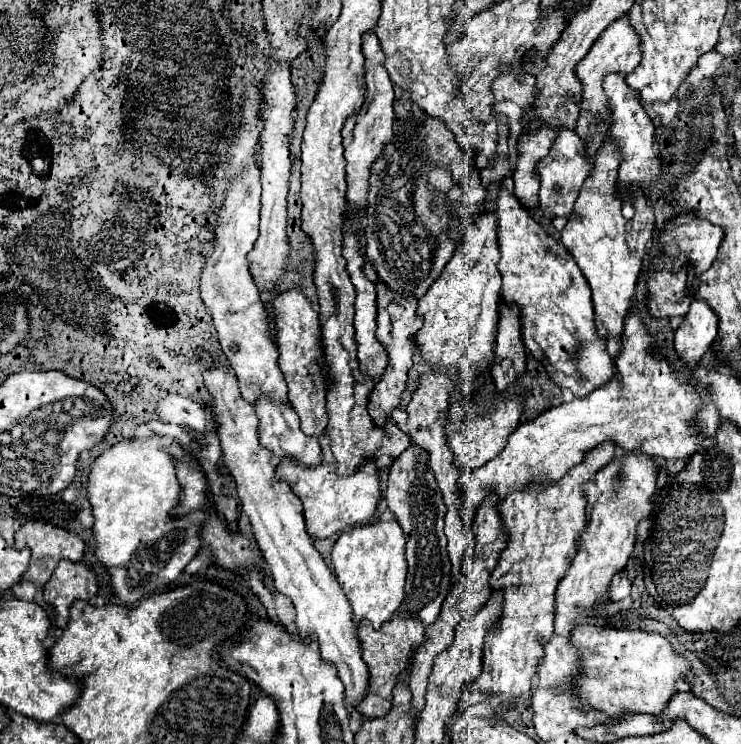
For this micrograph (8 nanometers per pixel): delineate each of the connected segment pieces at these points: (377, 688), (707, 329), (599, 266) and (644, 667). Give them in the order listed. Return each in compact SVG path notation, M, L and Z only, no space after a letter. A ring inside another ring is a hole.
M400 613L392 615L392 619L386 621L380 629L370 627L370 623L366 623L366 621L358 623L358 635L364 645L362 659L368 663L368 669L370 669L370 691L368 691L366 699L358 705L358 711L364 717L378 717L378 715L386 715L390 711L396 677L402 669L406 669L412 647L416 643L424 641L424 629L426 627L422 623L418 623L418 619L402 617Z
M694 299L690 311L686 313L682 325L676 331L674 347L690 367L700 359L700 355L710 347L718 335L718 317L704 299Z
M612 145L610 149L600 149L596 153L592 177L588 177L586 183L582 185L580 197L574 205L574 211L582 215L582 221L570 219L562 231L564 247L572 253L592 289L596 333L606 339L608 353L612 355L612 359L616 359L622 349L624 317L630 309L636 281L642 269L644 255L648 251L648 241L652 241L652 229L654 229L654 211L648 199L640 193L638 197L634 197L634 209L636 209L634 219L626 221L620 215L622 201L616 191L616 183L621 161L622 155L618 155L616 149L612 149ZM604 159L610 161L610 165L604 165Z
M578 623L572 645L582 655L582 675L576 679L578 697L614 719L620 719L622 713L660 715L678 693L676 683L692 677L688 659L674 651L668 637L654 631L616 625L600 629L590 623Z

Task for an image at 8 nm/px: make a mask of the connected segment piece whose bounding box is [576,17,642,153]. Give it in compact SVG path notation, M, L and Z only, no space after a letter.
M622 17L618 21L614 21L600 37L598 41L592 45L592 49L588 51L588 55L576 65L576 75L580 77L582 85L584 85L584 101L580 103L580 119L576 125L576 133L586 141L586 153L592 151L596 153L598 147L602 145L602 135L590 135L588 133L588 125L590 123L598 123L602 119L606 119L604 115L608 113L606 109L606 97L602 91L602 77L608 71L620 71L620 73L630 73L642 59L642 51L640 51L640 35L634 31L634 27L630 27L628 17Z

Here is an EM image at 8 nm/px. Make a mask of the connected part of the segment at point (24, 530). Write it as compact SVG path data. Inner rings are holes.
M31 520L16 531L16 545L14 547L16 549L22 549L22 547L32 549L30 567L28 567L28 573L24 573L24 579L34 581L36 585L44 585L50 579L50 575L54 573L60 559L80 561L82 555L84 555L86 543L74 531L66 531L62 527L54 527L54 525L47 522Z

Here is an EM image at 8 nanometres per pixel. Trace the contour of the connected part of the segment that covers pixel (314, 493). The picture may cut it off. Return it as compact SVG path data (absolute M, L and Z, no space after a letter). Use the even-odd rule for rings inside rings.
M320 435L318 441L322 447L322 463L318 467L302 467L292 459L282 459L276 469L278 477L288 481L292 491L302 499L306 529L310 531L310 535L324 539L332 533L342 531L348 525L366 523L374 515L380 497L380 475L376 463L362 463L362 467L358 467L358 471L348 477L336 475L336 463L330 451L328 435Z

